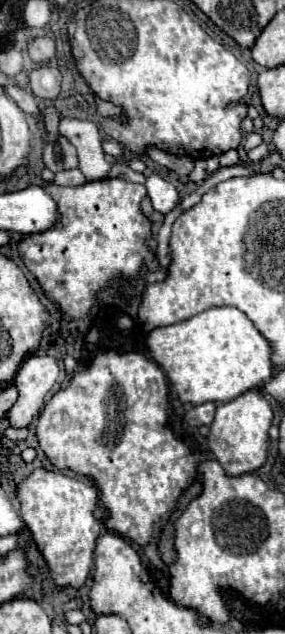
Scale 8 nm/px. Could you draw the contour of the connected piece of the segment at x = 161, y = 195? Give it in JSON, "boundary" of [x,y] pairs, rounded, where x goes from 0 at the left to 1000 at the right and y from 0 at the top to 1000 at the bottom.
{"boundary":[[[523,276],[509,285],[509,295],[516,295],[516,308],[537,317],[544,333],[593,336],[628,320],[621,298],[593,285],[565,282],[558,276]]]}

